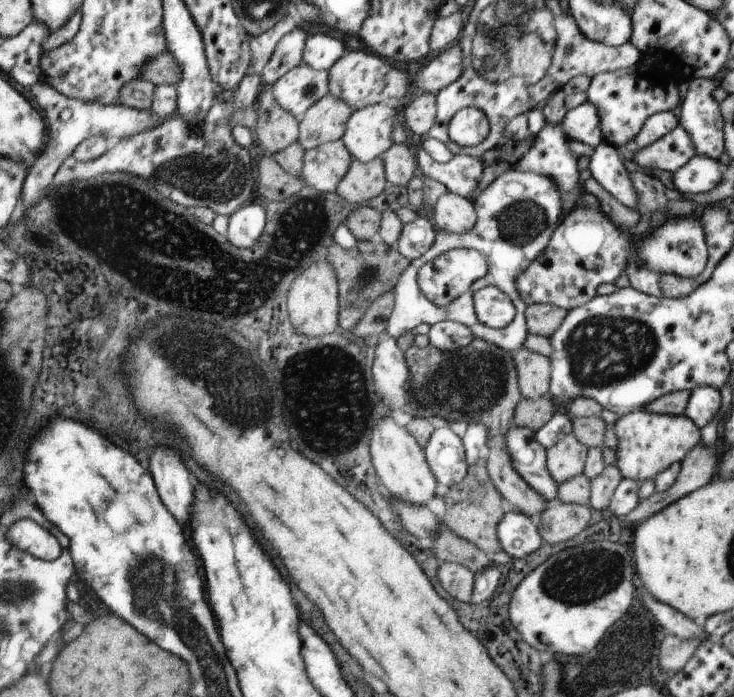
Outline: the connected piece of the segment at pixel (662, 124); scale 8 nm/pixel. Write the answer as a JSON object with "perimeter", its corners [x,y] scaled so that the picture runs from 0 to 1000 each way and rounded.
{"perimeter":[[[914,159],[894,161],[876,176],[873,187],[857,204],[853,204],[847,211],[841,211],[841,214],[850,227],[858,228],[868,214],[892,204],[922,178],[924,172]]]}

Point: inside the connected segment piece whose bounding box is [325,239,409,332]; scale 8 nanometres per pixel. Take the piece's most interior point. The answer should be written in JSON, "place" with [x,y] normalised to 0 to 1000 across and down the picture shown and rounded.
{"place":[499,389]}

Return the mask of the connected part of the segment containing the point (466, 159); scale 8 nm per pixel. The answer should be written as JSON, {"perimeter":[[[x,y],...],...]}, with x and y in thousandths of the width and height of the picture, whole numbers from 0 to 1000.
{"perimeter":[[[568,217],[574,254],[606,267],[609,275],[639,286],[655,255],[658,235],[651,225],[617,222],[608,234],[594,234],[579,217]]]}

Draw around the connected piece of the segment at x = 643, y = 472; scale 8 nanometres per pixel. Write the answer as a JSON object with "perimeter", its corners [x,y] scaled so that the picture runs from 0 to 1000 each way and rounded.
{"perimeter":[[[879,588],[846,595],[832,614],[841,628],[841,648],[838,669],[847,686],[862,687],[872,696],[880,686],[906,676],[909,670],[926,663],[941,643],[955,634],[955,615],[931,595],[898,595]]]}

